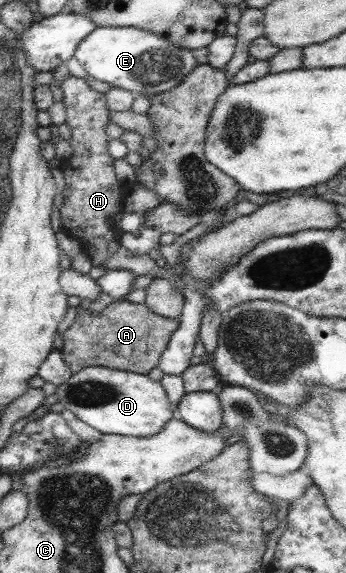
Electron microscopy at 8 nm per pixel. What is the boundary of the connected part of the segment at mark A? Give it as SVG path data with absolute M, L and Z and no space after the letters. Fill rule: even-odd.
M128 298L113 300L97 314L77 306L75 320L61 335L63 345L59 352L72 374L89 366L103 366L147 375L158 365L180 321L178 317L157 315L144 303L134 303Z

